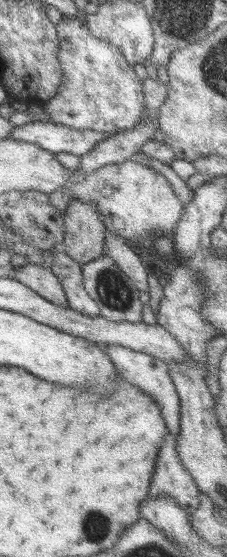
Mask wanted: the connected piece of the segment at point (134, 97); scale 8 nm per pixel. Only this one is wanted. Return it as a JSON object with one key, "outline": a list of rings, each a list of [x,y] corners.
{"outline":[[[78,16],[62,18],[56,25],[61,82],[58,93],[42,103],[54,124],[94,132],[123,132],[142,119],[145,104],[142,80],[114,45],[88,31]]]}

